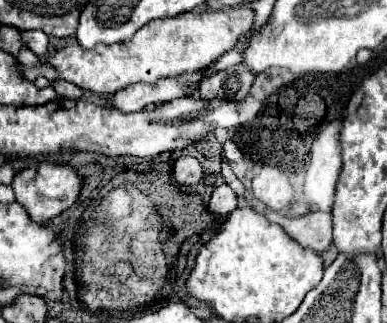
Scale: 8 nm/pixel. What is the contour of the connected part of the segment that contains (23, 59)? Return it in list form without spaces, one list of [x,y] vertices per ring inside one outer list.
[[[28,48],[21,50],[16,58],[20,64],[28,68],[40,66],[40,59]]]

